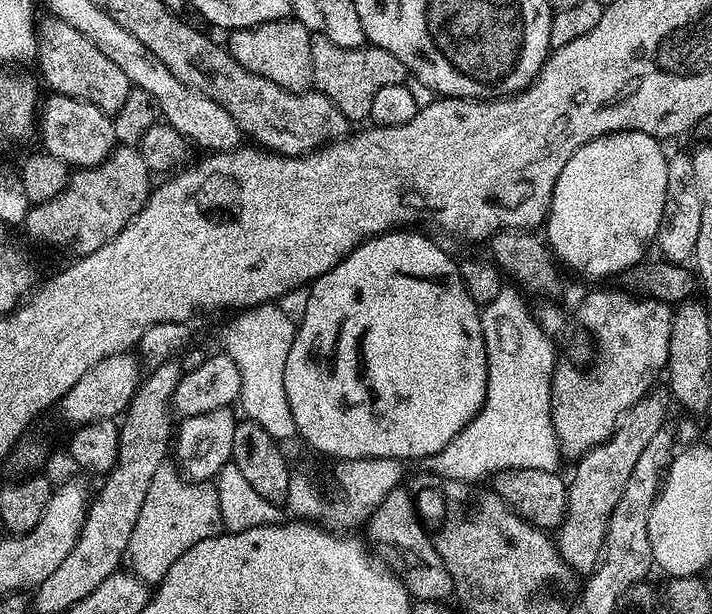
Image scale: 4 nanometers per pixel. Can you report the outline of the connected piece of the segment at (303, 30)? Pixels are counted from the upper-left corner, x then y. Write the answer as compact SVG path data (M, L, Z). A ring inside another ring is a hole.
M271 20L265 24L256 24L253 28L237 28L229 36L232 37L226 40L226 47L238 66L291 92L307 92L312 88L310 42L313 33L299 20Z

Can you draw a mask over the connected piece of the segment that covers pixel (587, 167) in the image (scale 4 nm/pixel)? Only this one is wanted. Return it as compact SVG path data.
M614 132L606 136L600 136L597 140L591 140L589 144L584 144L582 150L578 150L578 154L574 154L574 158L570 162L566 162L566 170L562 170L562 174L554 186L552 205L548 211L546 221L546 229L548 228L548 232L546 231L547 243L561 261L564 259L574 271L581 272L584 276L612 276L615 272L622 272L626 268L632 267L643 258L648 243L651 245L657 239L659 223L662 220L662 210L666 203L666 178L668 177L669 157L660 148L663 148L661 141L654 136L647 136L641 132Z

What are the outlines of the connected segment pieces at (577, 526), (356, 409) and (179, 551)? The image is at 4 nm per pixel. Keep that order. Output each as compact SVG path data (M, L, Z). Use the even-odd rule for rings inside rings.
M655 394L642 397L620 419L619 426L612 431L612 437L579 457L577 464L580 465L572 480L570 476L568 484L568 508L564 512L564 521L554 532L556 549L573 573L591 573L600 563L610 514L614 506L618 506L618 498L622 498L626 482L630 482L630 473L634 471L642 450L646 450L646 446L650 446L650 438L665 427L664 415L667 412L668 404L662 397Z
M393 230L385 232L383 236L374 236L358 245L339 264L323 272L317 280L311 281L312 293L304 304L304 321L299 321L299 334L294 338L290 354L286 358L286 394L290 410L294 414L299 439L304 439L310 447L317 448L328 456L334 456L333 458L350 460L368 456L433 456L435 452L441 452L464 426L476 417L484 404L488 385L488 363L480 325L481 309L470 298L460 277L457 261L452 261L434 241L412 231L416 230ZM304 336L336 336L336 349L333 350L332 356L326 357L321 364L308 364L308 356L304 353Z
M170 462L159 465L151 478L146 501L130 536L126 558L131 571L148 584L158 584L188 549L223 531L216 487L209 481L190 481Z

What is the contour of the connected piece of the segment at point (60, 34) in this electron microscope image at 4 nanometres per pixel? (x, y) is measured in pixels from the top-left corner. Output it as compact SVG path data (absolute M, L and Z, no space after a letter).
M55 18L39 21L38 43L34 53L35 63L40 63L39 79L52 87L51 91L58 96L78 98L82 102L90 102L90 106L98 106L98 110L115 114L122 110L122 102L126 102L129 90L128 79L86 34L78 34L74 26Z

